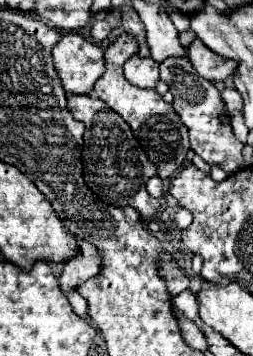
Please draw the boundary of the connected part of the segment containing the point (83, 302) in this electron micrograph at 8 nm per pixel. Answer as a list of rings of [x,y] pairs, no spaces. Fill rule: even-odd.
[[[73,291],[71,295],[67,295],[67,299],[69,299],[73,311],[75,311],[79,317],[89,319],[89,303],[87,303],[87,299],[83,299],[77,291]]]

